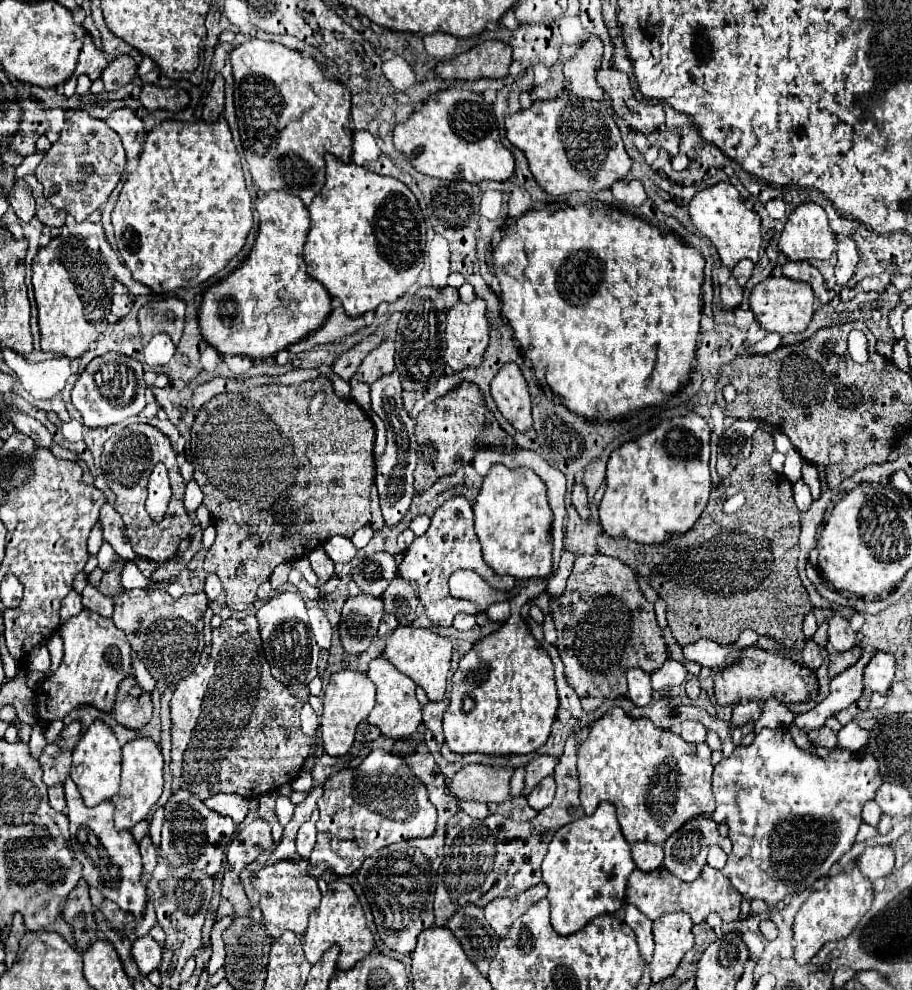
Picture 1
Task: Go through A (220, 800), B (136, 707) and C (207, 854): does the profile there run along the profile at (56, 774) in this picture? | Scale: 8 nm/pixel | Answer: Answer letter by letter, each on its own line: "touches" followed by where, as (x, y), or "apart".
A: apart
B: apart
C: apart

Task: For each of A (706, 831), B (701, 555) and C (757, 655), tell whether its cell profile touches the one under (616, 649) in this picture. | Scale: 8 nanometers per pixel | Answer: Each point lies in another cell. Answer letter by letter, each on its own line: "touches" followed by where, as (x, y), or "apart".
A: apart
B: touches (620, 561)
C: apart

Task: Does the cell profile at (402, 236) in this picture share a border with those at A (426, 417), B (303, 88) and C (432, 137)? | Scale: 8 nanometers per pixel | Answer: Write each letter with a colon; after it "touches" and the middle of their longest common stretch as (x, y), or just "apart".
A: apart
B: touches (325, 166)
C: apart

